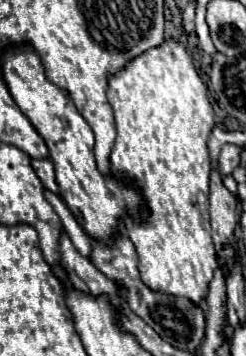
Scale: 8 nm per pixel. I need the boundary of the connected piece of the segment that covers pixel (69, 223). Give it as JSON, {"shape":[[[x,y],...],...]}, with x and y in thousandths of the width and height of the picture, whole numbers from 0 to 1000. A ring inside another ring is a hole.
{"shape":[[[187,531],[187,542],[179,542],[179,553],[195,559],[195,570],[220,581],[220,593],[236,598],[236,610],[244,610],[244,621],[252,621],[252,632],[260,632],[260,649],[276,654],[276,666],[293,671],[293,683],[301,683],[301,694],[317,699],[317,711],[333,716],[333,722],[358,722],[366,728],[366,716],[374,716],[374,671],[325,643],[325,632],[309,626],[309,615],[301,615],[301,604],[285,598],[285,587],[268,581],[268,570],[228,548],[228,542],[211,542],[211,537],[195,537]]]}

